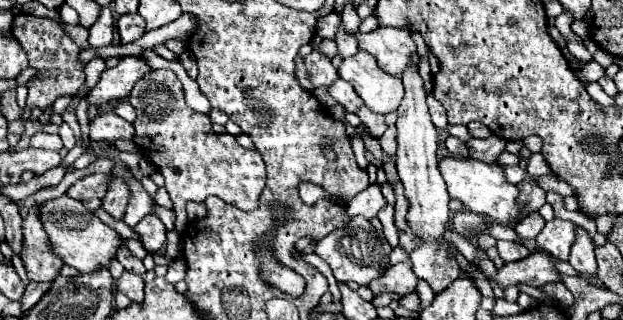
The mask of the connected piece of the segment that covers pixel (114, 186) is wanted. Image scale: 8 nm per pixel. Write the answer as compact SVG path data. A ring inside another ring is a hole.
M110 173L108 191L102 199L102 209L108 211L114 219L122 219L128 199L130 199L130 187L126 185L126 181L122 181L122 177L116 177L114 173Z

